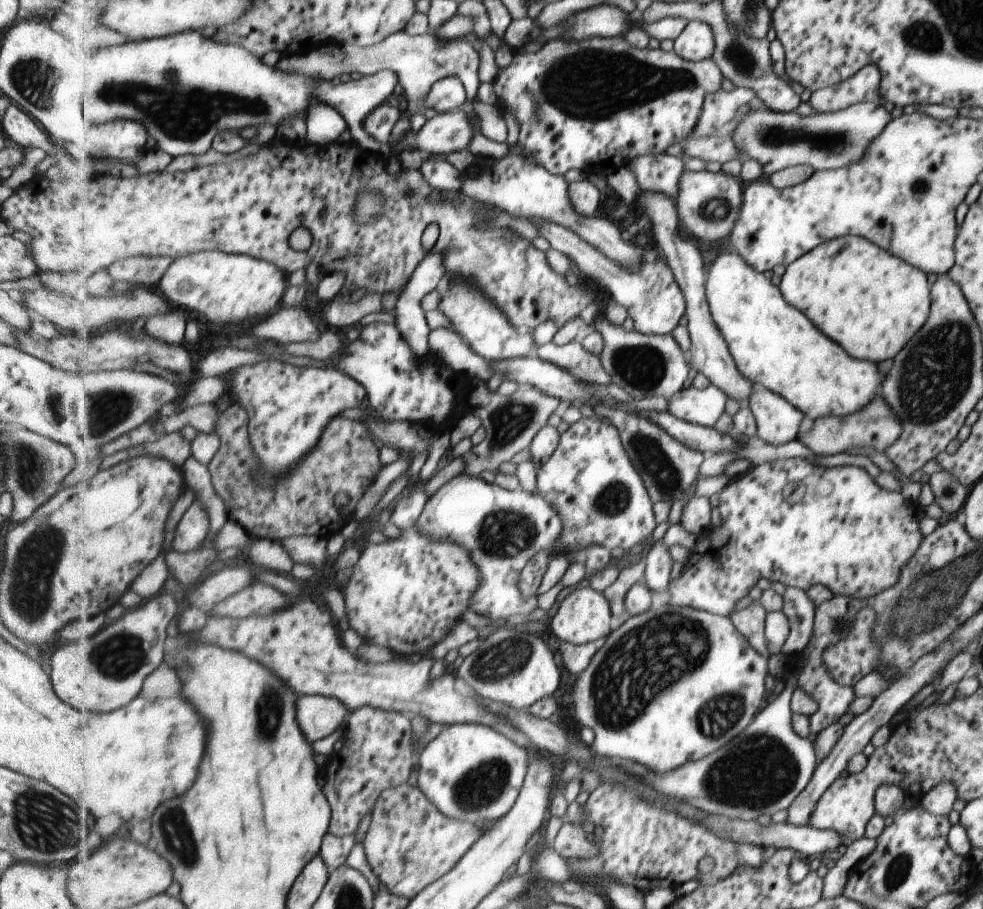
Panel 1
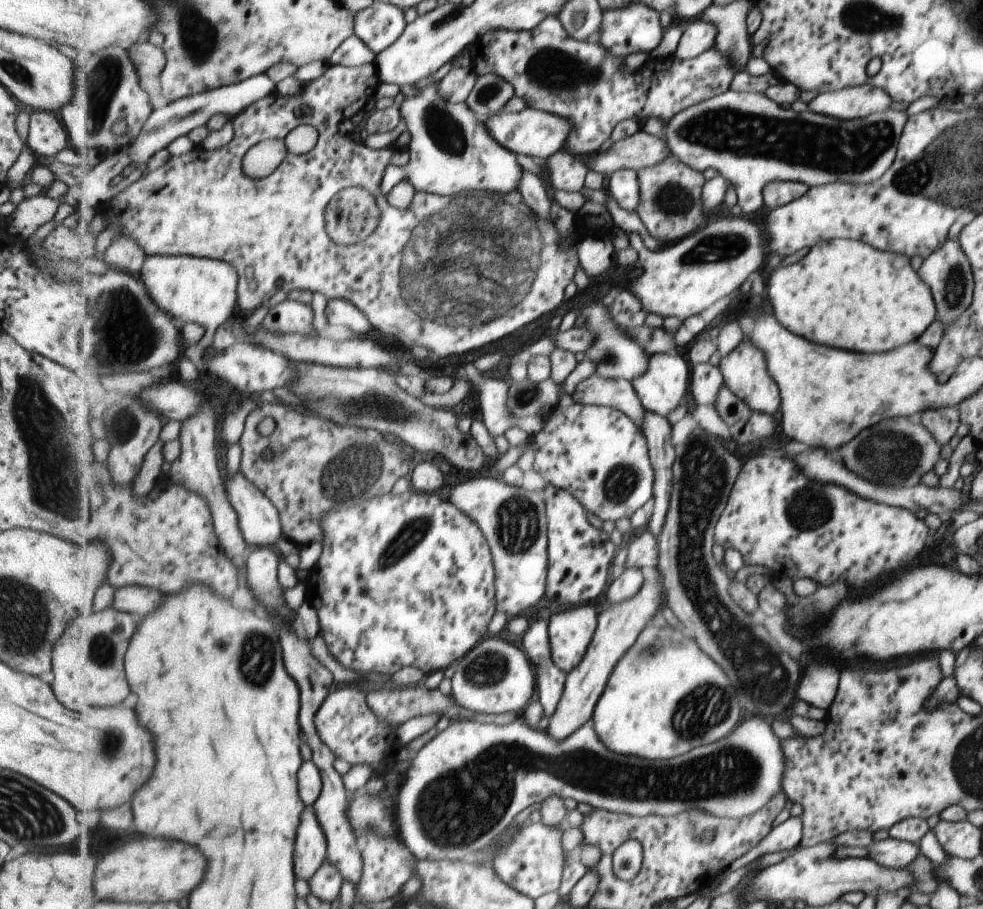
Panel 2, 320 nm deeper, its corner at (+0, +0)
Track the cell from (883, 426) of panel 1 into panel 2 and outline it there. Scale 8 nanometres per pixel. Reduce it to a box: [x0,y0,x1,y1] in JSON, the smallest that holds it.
[839,417,939,486]

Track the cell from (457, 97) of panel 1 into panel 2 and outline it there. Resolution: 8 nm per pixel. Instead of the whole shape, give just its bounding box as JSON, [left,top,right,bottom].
[438,66,478,103]

